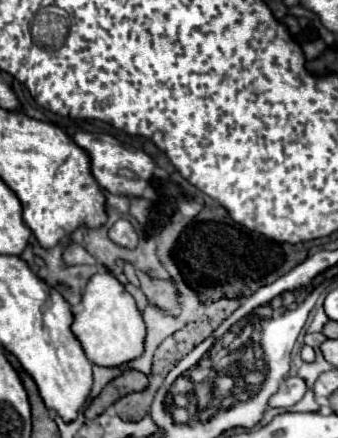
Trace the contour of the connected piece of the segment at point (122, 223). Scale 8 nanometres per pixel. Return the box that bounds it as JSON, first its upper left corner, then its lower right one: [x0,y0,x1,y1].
[110,219,138,247]

